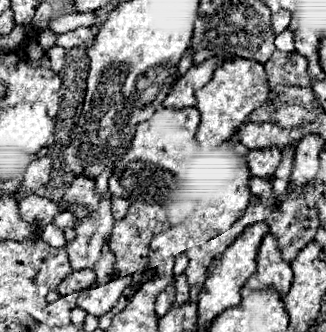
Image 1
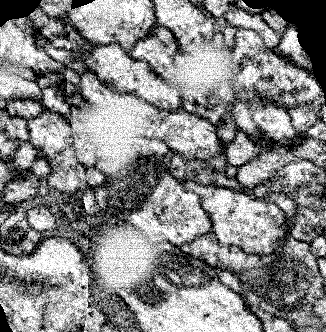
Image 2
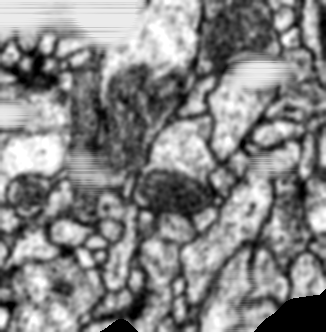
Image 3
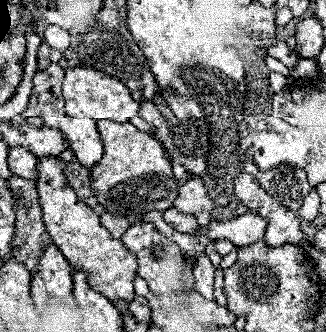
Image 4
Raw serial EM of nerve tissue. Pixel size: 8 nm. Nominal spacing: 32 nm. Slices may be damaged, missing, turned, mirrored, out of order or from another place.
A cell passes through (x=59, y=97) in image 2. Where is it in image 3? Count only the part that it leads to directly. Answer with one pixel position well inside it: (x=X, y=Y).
(x=136, y=282)

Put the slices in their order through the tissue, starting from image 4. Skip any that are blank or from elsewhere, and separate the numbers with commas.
4, 3, 1, 2

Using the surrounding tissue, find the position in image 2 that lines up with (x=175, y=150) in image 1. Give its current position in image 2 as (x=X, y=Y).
(x=172, y=202)

